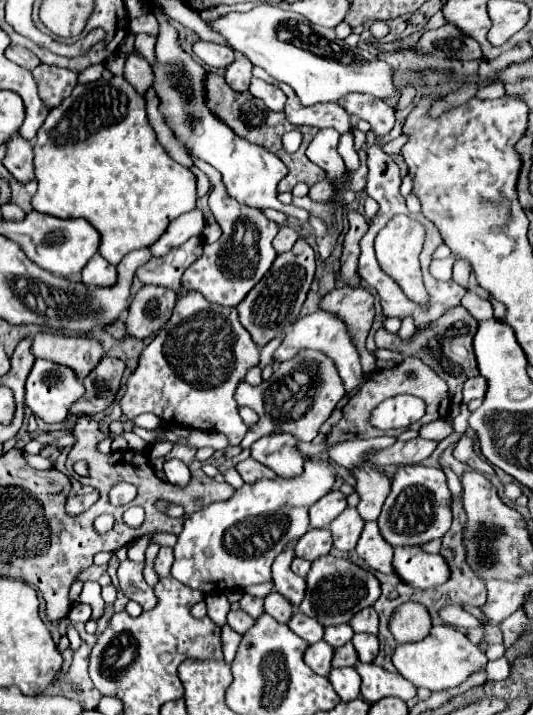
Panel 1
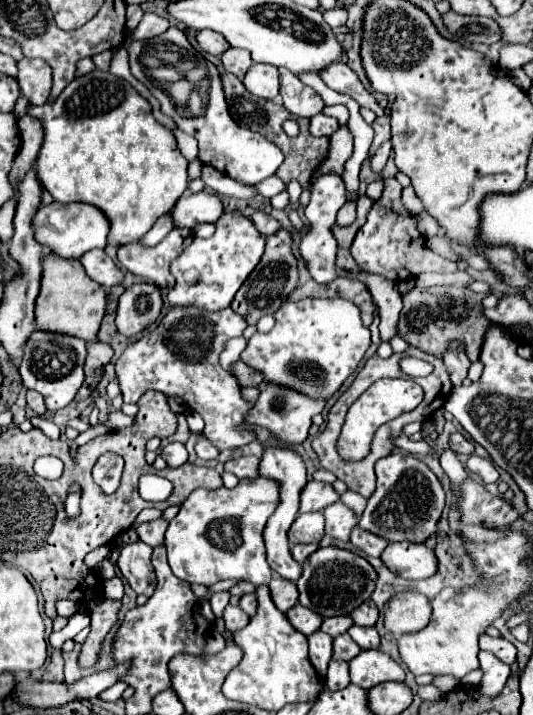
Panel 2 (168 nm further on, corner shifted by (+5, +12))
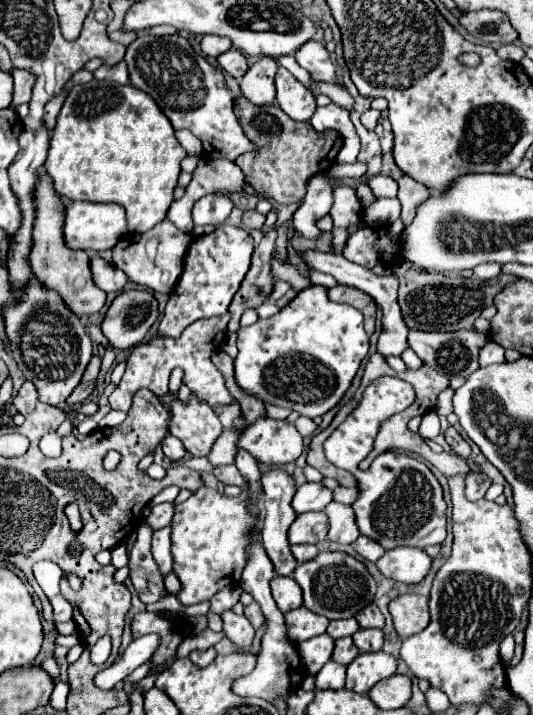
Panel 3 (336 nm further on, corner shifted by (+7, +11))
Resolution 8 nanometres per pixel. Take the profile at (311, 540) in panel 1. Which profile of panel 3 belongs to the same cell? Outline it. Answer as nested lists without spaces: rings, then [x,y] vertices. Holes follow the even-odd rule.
[[[324,511],[320,513],[304,513],[298,515],[288,531],[290,545],[317,544],[326,539],[328,533],[328,517]]]

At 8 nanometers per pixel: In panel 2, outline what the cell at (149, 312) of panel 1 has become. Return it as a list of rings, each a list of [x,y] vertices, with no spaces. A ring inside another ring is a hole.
[[[132,284],[118,302],[116,328],[124,336],[136,336],[148,328],[162,310],[162,294],[156,284]]]

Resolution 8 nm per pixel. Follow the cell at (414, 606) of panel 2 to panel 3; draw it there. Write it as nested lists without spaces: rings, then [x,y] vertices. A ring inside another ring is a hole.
[[[408,593],[400,595],[390,603],[390,613],[394,619],[394,627],[400,637],[410,637],[422,631],[430,623],[428,613],[428,597]]]

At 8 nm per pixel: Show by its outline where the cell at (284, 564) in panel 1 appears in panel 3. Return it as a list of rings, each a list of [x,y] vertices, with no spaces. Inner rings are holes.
[[[270,469],[266,475],[262,475],[262,489],[264,489],[264,509],[266,509],[266,519],[262,527],[262,541],[268,557],[274,561],[274,569],[278,575],[292,575],[296,569],[296,559],[290,553],[290,543],[288,543],[288,529],[296,519],[296,513],[292,509],[292,497],[296,493],[296,485],[292,475],[288,475],[282,469]]]

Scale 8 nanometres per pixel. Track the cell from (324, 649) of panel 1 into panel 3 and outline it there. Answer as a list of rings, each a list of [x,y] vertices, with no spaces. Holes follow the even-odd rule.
[[[326,633],[322,635],[316,635],[308,641],[302,641],[298,643],[298,653],[300,653],[300,661],[304,665],[304,669],[310,673],[310,675],[316,675],[320,671],[320,667],[330,661],[330,655],[334,651],[334,639],[328,637]]]

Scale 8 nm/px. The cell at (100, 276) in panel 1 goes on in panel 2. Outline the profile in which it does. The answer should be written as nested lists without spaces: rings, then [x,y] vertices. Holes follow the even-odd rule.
[[[96,248],[96,250],[86,252],[86,254],[80,258],[80,262],[82,262],[86,274],[88,274],[94,282],[102,284],[104,288],[110,288],[110,286],[122,282],[122,276],[124,276],[122,270],[114,264],[114,260],[112,260],[102,248],[100,248],[100,250]]]

